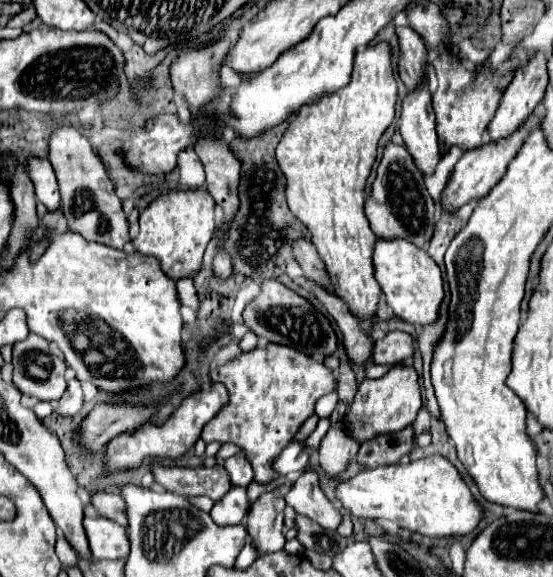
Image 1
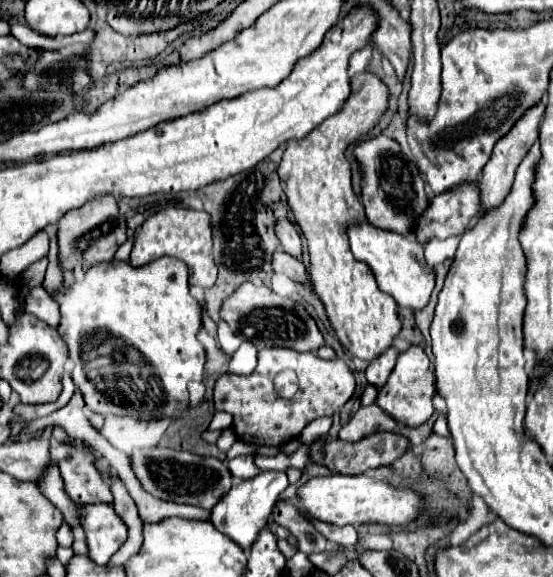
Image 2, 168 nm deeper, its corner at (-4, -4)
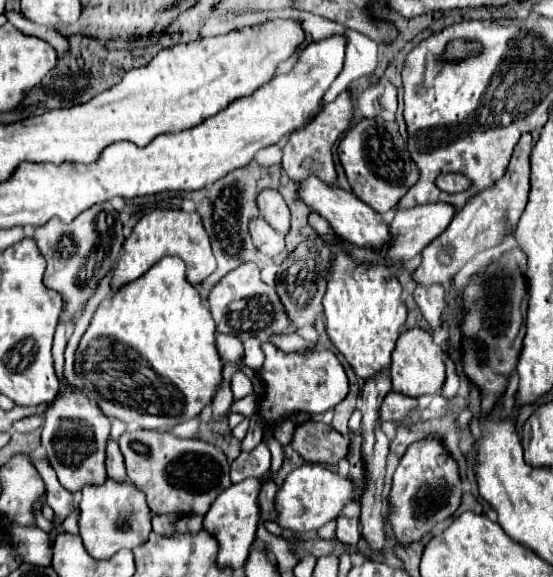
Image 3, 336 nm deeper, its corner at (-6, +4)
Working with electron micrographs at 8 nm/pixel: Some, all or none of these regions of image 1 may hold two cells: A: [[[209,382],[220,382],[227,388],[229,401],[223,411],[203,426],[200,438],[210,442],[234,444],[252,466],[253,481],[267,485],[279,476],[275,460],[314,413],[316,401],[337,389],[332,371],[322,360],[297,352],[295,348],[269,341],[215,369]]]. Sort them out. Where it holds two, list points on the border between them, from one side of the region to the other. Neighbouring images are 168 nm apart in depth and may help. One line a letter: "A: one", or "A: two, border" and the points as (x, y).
A: one

